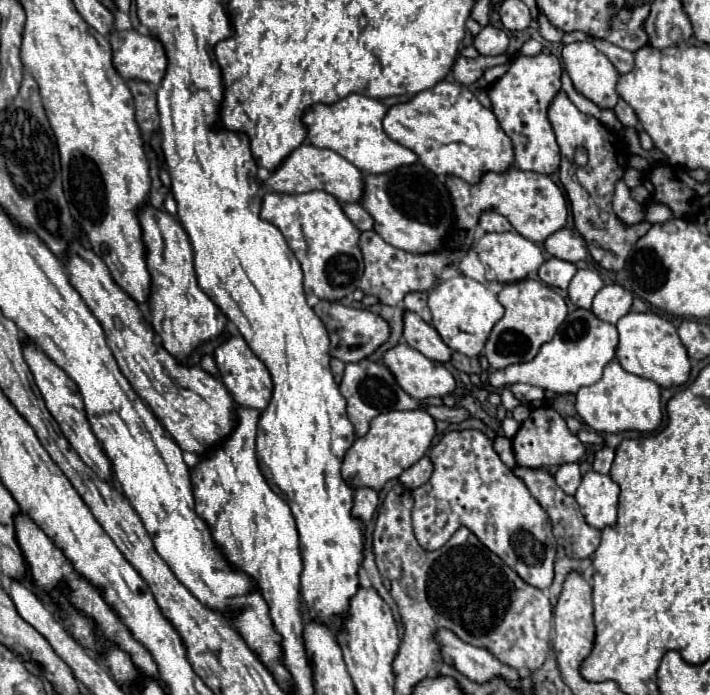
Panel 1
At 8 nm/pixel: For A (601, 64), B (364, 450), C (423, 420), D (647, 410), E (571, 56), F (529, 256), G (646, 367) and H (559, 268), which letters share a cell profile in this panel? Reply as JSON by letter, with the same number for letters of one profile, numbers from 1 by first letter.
{"A":1,"B":2,"C":2,"D":3,"E":1,"F":4,"G":5,"H":6}

